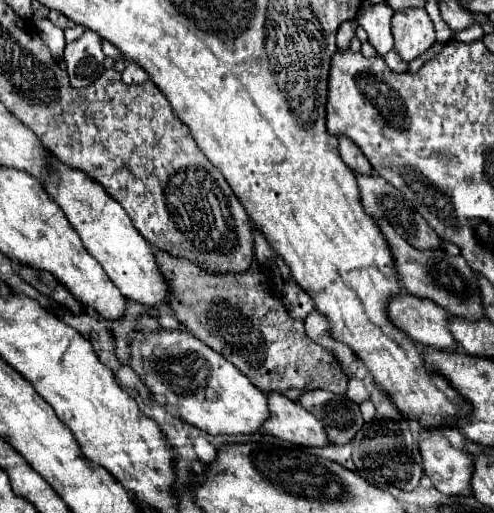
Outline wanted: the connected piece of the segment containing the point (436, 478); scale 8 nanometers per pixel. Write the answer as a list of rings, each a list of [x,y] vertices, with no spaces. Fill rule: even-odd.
[[[423,428],[419,432],[419,452],[423,458],[423,470],[439,492],[447,496],[469,494],[473,458],[467,452],[453,448],[441,430]]]

